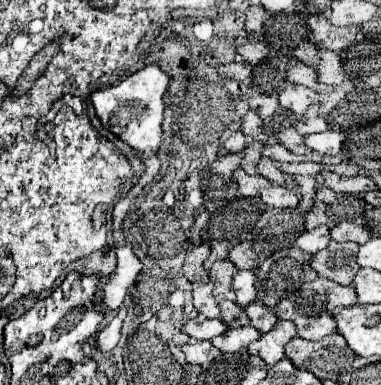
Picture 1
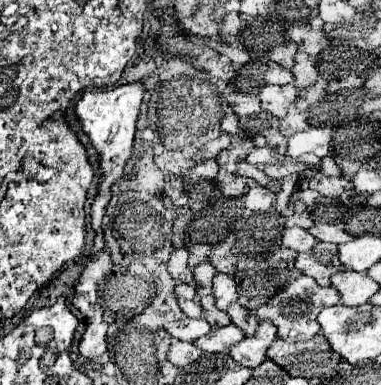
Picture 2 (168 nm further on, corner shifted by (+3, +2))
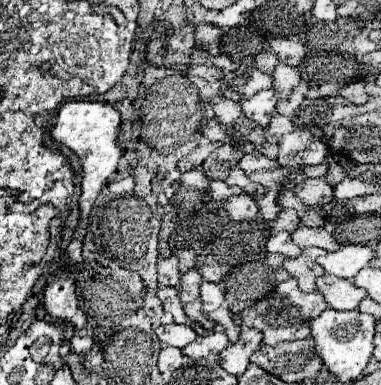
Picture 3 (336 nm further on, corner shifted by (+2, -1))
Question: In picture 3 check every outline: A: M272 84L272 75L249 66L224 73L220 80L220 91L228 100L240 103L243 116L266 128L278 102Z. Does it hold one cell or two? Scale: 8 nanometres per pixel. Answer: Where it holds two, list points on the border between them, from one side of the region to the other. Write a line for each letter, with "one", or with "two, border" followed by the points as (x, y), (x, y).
A: two, border (271, 88), (261, 89), (240, 103)

